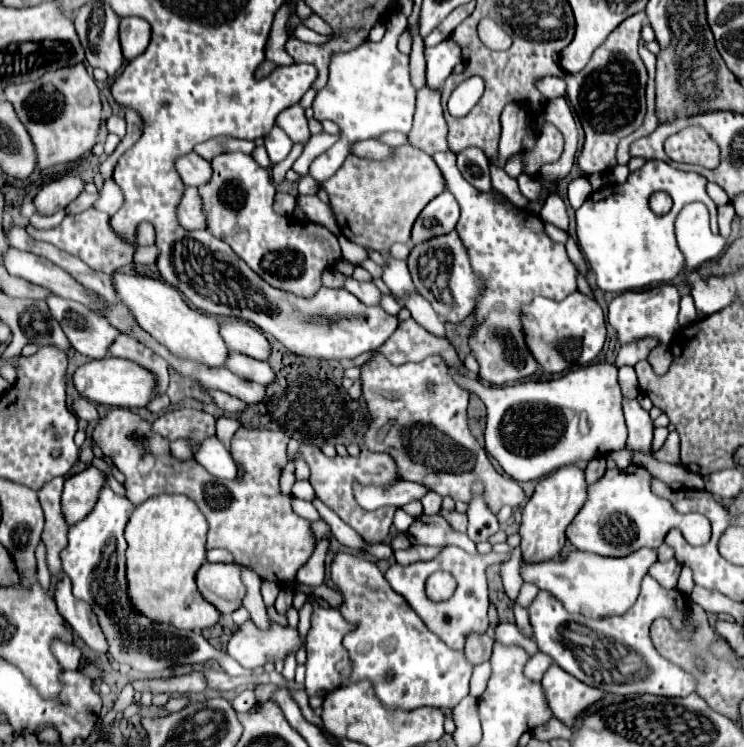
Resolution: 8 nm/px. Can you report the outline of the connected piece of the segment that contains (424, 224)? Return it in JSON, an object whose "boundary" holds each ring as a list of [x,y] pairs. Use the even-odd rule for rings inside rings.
{"boundary":[[[442,192],[436,196],[418,216],[412,228],[412,242],[420,244],[422,240],[430,240],[436,234],[448,234],[456,228],[458,222],[458,202],[450,192]]]}

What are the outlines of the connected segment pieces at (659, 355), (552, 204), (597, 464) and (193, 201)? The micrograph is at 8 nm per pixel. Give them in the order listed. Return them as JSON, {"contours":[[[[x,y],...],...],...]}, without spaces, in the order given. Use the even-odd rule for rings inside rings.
{"contours":[[[[658,344],[658,346],[650,352],[648,362],[652,364],[654,372],[658,372],[658,374],[666,374],[666,372],[668,372],[668,368],[670,368],[670,364],[672,364],[672,354],[668,352],[668,348],[666,348],[666,346]]],[[[558,194],[548,196],[548,200],[546,200],[546,204],[544,204],[542,212],[540,212],[540,218],[544,222],[550,222],[550,224],[554,224],[554,226],[558,226],[564,231],[569,229],[568,212],[566,212],[566,206],[564,206],[564,202],[562,202],[562,198]]],[[[594,458],[586,466],[586,482],[594,484],[606,472],[606,458]]],[[[186,188],[184,196],[178,204],[176,218],[186,230],[200,230],[206,228],[206,220],[202,216],[202,202],[198,200],[198,190],[196,188]]]]}

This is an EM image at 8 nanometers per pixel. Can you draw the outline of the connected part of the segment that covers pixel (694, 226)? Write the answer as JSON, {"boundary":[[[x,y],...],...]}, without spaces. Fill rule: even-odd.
{"boundary":[[[688,204],[676,220],[676,240],[686,256],[686,272],[692,272],[702,262],[720,258],[726,250],[726,238],[712,234],[704,204]]]}

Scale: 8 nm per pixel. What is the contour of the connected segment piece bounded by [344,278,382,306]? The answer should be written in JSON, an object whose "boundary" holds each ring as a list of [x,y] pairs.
{"boundary":[[[346,278],[344,282],[344,288],[354,294],[358,300],[362,300],[364,304],[372,306],[372,304],[378,304],[380,302],[380,290],[372,284],[372,282],[358,282],[354,278]]]}

